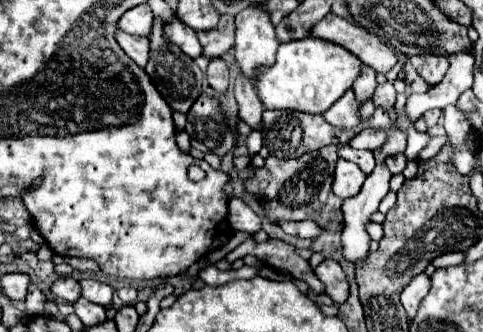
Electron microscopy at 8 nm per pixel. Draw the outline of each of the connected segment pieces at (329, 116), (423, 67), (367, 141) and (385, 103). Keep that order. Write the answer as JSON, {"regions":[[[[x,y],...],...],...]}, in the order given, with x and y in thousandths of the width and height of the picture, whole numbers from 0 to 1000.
{"regions":[[[[720,271],[700,307],[692,307],[667,349],[696,386],[733,386],[745,373],[745,313],[733,301],[733,277]]],[[[878,163],[878,169],[849,169],[853,199],[861,205],[861,217],[890,253],[907,253],[923,211],[928,211],[928,175],[923,169],[903,169],[903,163]]],[[[754,386],[741,410],[733,410],[725,422],[729,446],[754,446],[754,452],[774,452],[787,446],[787,434],[795,434],[799,404],[787,386]]],[[[795,247],[778,265],[774,289],[770,289],[770,307],[778,325],[812,325],[816,307],[820,307],[820,271],[807,247]]]]}

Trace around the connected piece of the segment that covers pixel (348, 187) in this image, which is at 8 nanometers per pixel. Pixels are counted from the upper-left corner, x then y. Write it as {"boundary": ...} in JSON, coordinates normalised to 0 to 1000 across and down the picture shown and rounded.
{"boundary":[[[700,482],[696,518],[692,518],[692,548],[687,548],[687,578],[704,596],[729,596],[745,578],[758,530],[754,518],[720,482]]]}

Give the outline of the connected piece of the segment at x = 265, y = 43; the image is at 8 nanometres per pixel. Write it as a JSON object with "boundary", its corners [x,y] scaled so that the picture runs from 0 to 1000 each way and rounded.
{"boundary":[[[542,18],[505,24],[497,42],[489,42],[484,169],[509,235],[526,247],[538,199],[563,199],[576,139],[580,127],[567,108],[567,78]]]}

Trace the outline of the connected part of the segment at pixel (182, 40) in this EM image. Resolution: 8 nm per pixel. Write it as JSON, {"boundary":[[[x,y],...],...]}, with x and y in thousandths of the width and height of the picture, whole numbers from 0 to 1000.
{"boundary":[[[356,60],[352,72],[344,72],[344,108],[352,108],[352,120],[360,120],[360,133],[369,133],[393,175],[418,169],[418,133],[410,127],[406,96],[373,60]]]}

